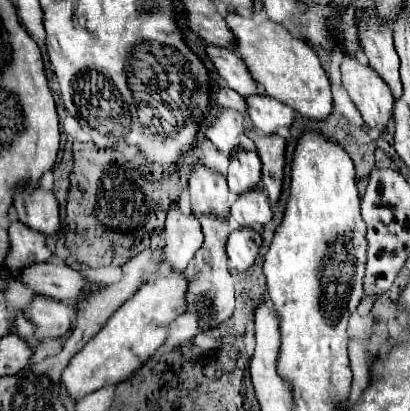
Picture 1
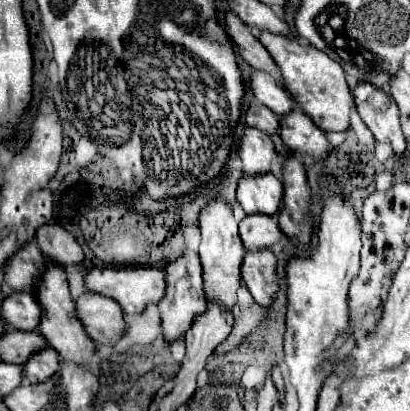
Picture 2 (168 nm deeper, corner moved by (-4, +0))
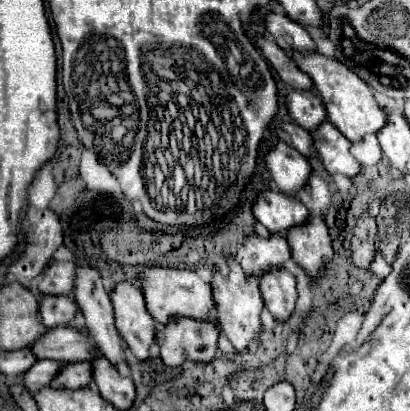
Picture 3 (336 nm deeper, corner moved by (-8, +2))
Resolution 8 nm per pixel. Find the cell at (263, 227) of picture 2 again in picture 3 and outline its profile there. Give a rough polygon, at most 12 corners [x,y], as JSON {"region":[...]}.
{"region":[[284,236],[246,238],[244,274],[260,278],[290,260]]}

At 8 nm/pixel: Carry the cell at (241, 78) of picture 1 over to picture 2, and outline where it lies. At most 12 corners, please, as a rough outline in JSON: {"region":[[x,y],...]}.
{"region":[[254,70],[248,86],[276,114],[294,100],[268,72]]}

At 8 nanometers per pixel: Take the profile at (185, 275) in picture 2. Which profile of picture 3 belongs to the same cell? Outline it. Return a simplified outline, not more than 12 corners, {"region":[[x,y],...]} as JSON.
{"region":[[176,320],[158,332],[160,358],[178,368],[186,360],[212,362],[214,324]]}

